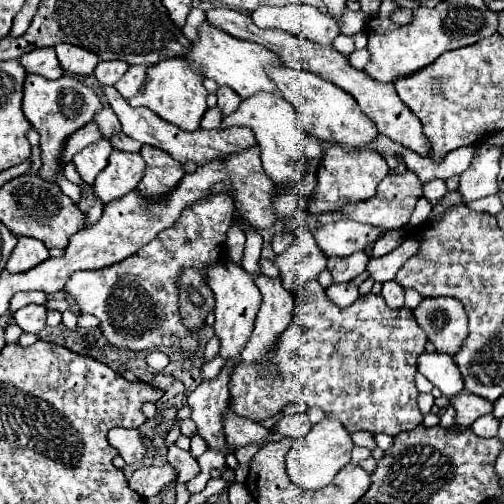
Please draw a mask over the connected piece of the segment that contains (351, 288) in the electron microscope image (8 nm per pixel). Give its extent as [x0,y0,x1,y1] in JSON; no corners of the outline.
[326,282,358,308]

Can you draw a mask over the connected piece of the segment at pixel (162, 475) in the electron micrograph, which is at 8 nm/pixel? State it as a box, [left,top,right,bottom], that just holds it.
[128,462,178,498]

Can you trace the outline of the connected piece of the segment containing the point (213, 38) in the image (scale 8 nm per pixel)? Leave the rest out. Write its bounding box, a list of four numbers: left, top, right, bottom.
[188,22,286,100]

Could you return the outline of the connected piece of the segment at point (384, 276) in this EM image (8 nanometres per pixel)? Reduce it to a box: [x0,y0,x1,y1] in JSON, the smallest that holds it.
[366,238,418,282]

